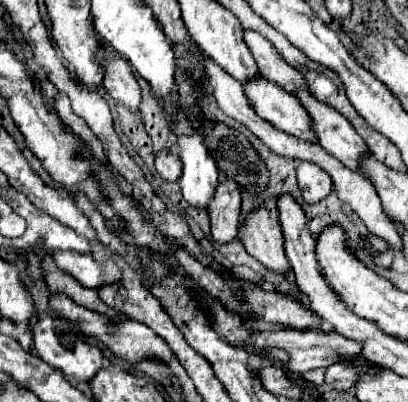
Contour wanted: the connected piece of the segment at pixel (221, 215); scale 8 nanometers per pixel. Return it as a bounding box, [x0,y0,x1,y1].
[209,174,241,242]

